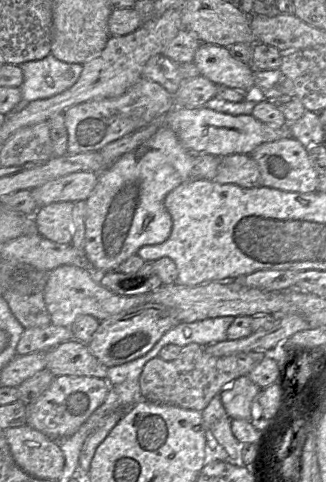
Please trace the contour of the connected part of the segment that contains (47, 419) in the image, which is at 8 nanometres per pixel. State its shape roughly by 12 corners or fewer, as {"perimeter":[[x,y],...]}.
{"perimeter":[[57,376],[27,403],[26,425],[57,440],[73,435],[110,384]]}

